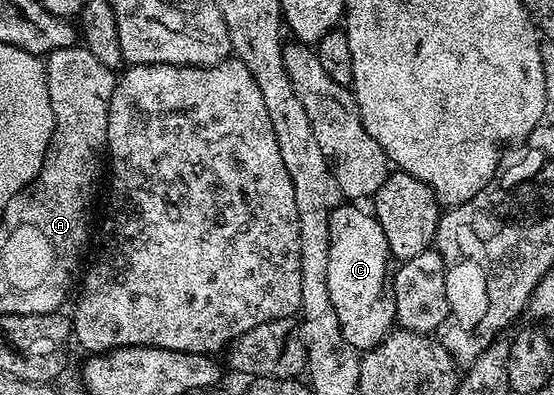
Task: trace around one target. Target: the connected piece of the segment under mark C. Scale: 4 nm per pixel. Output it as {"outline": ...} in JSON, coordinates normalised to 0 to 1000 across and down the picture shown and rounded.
{"outline":[[[648,516],[619,519],[626,522],[606,519],[594,547],[594,608],[587,618],[587,641],[594,648],[594,752],[614,813],[616,851],[641,889],[661,891],[690,866],[715,823],[713,747],[702,739],[709,711],[709,656],[702,608],[695,608],[695,587],[688,587],[688,567],[675,539],[668,529],[653,532]]]}

